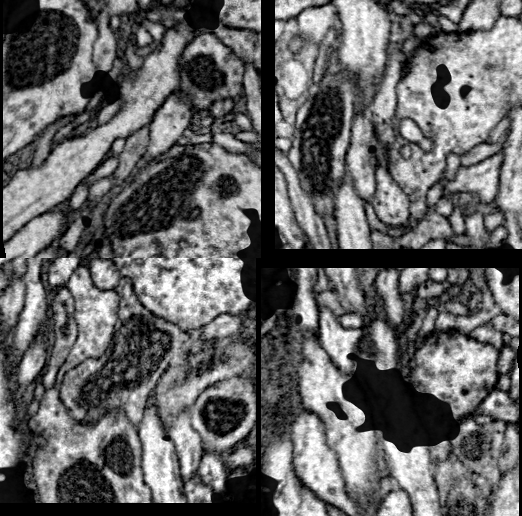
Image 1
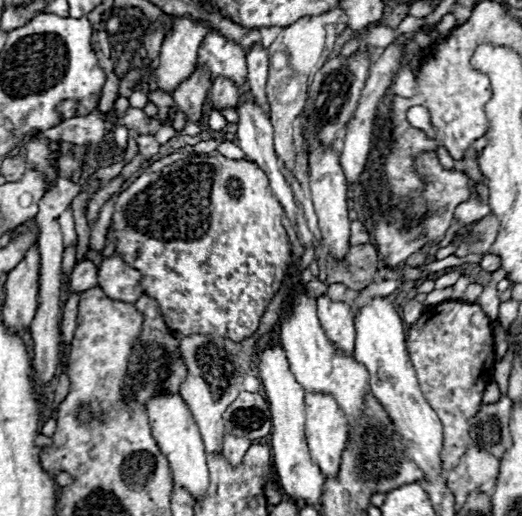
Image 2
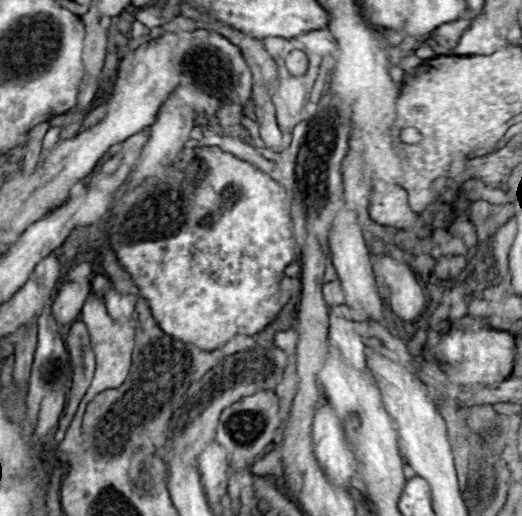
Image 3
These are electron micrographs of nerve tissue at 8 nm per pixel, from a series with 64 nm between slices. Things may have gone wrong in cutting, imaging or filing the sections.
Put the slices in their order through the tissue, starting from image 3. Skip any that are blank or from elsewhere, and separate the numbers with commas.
3, 1, 2

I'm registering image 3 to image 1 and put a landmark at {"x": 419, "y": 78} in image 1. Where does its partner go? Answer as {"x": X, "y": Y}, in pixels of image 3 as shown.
{"x": 420, "y": 93}

